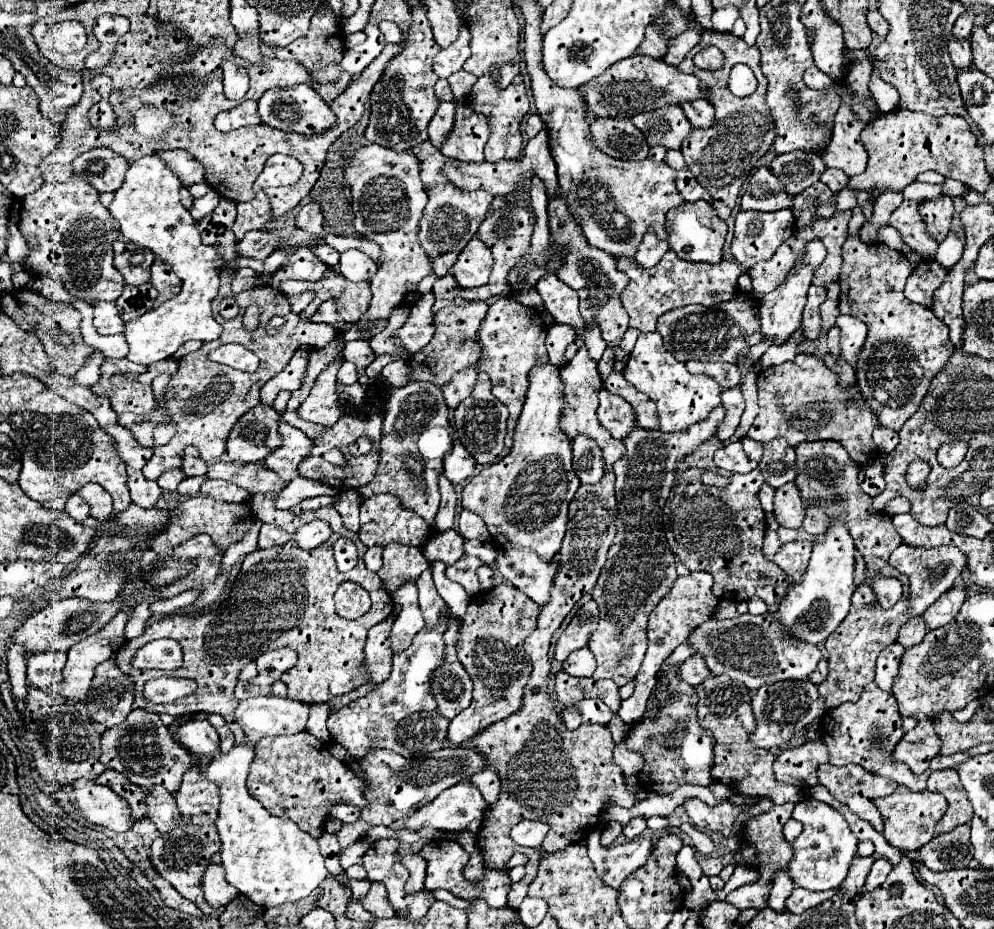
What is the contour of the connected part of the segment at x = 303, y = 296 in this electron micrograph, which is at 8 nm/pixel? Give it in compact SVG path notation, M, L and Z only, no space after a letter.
M301 292L301 294L295 294L295 296L287 296L291 312L295 314L299 314L313 298L315 298L315 292Z

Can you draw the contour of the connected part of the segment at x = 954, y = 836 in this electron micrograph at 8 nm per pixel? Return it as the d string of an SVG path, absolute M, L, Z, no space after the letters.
M957 826L949 834L937 834L929 844L921 846L915 860L933 872L945 872L955 868L967 868L973 858L973 846L969 842L969 826Z

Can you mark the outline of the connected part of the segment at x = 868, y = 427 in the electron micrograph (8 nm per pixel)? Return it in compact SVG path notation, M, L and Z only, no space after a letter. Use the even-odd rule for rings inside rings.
M797 354L791 362L761 370L757 376L757 390L759 414L749 430L749 438L763 444L773 438L785 438L789 446L813 440L837 440L845 444L845 450L857 464L867 464L877 458L877 448L871 440L873 428L879 426L877 416L855 388L849 392L839 388L837 374L829 370L823 360ZM849 396L857 398L859 404L851 404Z

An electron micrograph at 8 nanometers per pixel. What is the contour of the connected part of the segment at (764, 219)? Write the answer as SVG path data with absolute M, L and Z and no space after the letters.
M789 208L785 210L775 210L775 212L739 212L735 218L735 236L731 242L731 252L735 260L743 266L749 268L759 260L769 260L773 252L793 234L795 230L795 216L791 214Z

